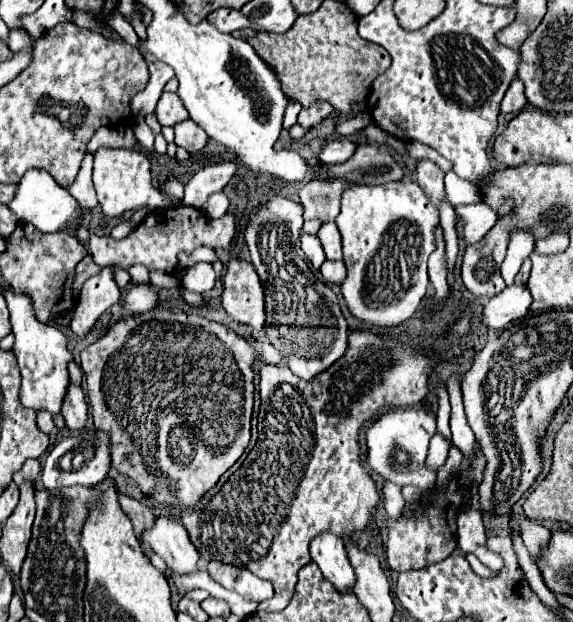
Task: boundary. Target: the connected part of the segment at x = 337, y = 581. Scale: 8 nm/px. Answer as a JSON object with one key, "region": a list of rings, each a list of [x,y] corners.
{"region":[[[320,533],[310,543],[312,561],[320,567],[322,575],[338,589],[348,591],[354,587],[354,569],[350,567],[344,543],[334,533]]]}

